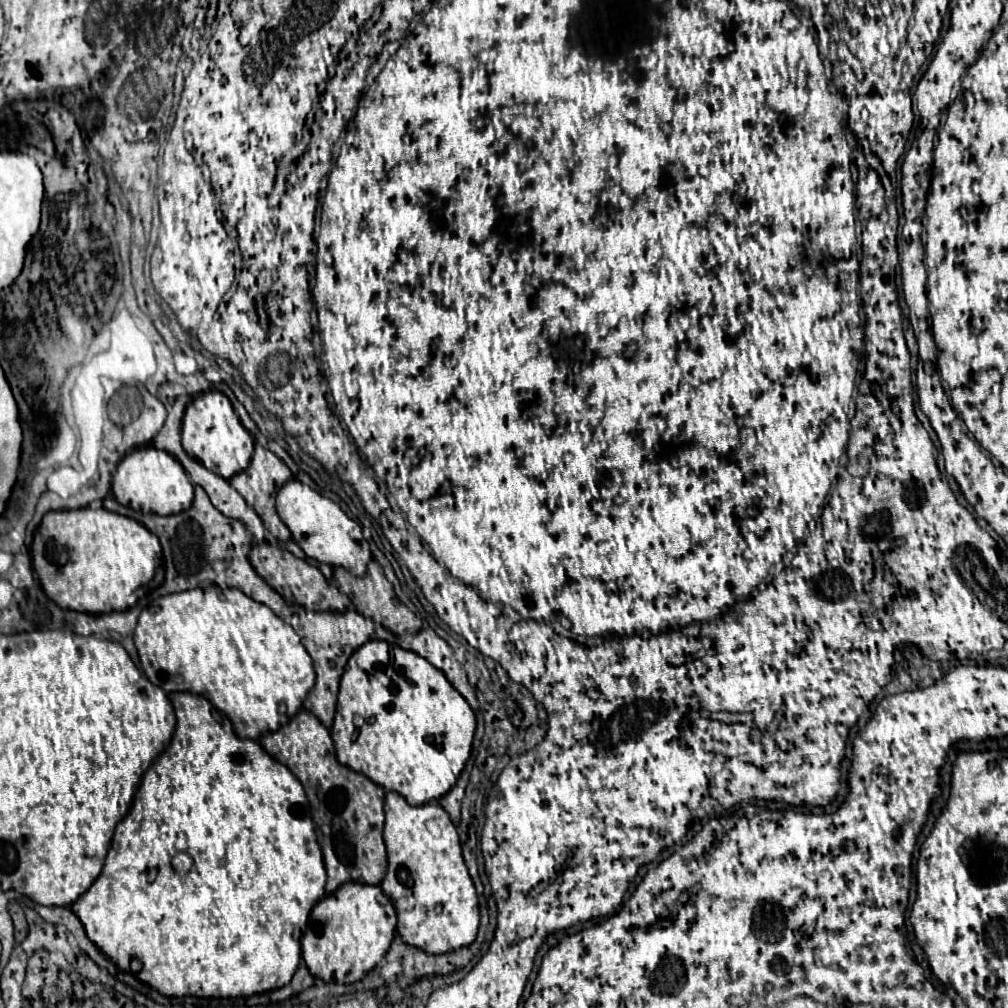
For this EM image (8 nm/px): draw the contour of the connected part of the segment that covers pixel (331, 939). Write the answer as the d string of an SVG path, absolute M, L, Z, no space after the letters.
M353 881L345 883L313 907L301 939L303 961L315 979L325 983L357 983L385 959L395 935L395 925L393 901L381 887Z

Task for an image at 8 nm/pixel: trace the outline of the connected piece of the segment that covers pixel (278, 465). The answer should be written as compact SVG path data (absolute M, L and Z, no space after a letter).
M255 445L255 453L253 453L249 467L245 471L237 473L235 477L231 477L231 485L235 487L235 491L239 491L239 495L257 511L257 515L261 517L263 525L271 531L271 535L275 535L283 543L291 541L291 531L285 527L285 523L279 519L279 515L275 511L275 493L289 479L291 479L291 471L287 469L287 465L275 453L271 453L269 449L265 449L261 445Z

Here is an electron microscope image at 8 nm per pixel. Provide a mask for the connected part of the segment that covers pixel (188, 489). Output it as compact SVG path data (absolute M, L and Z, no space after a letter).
M141 447L131 451L117 467L113 475L111 491L121 505L141 509L141 513L157 513L157 515L175 515L179 511L187 511L194 498L193 485L188 473L181 463L155 447Z

